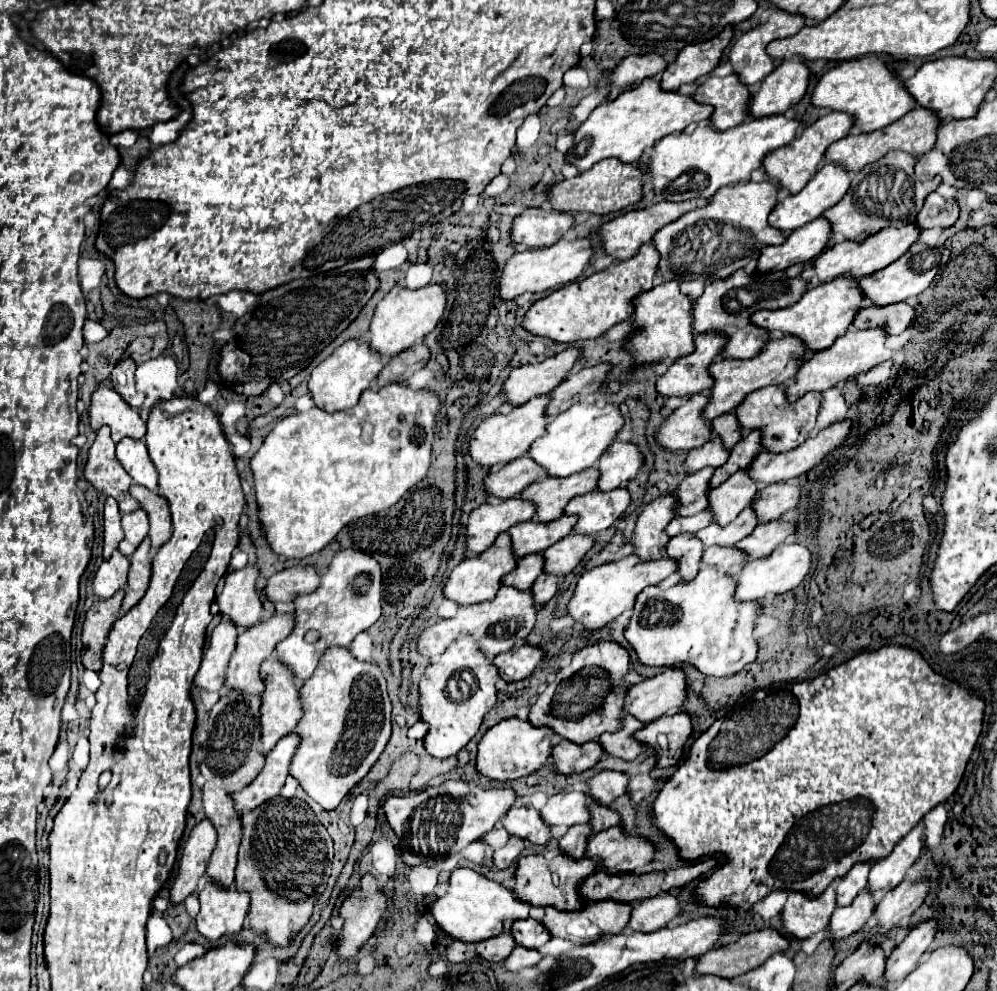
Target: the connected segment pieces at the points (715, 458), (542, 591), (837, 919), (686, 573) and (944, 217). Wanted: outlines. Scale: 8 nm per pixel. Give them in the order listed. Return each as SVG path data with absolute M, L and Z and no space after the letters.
M711 438L707 444L699 446L699 448L693 448L687 452L687 458L685 458L685 474L691 474L691 472L697 472L697 470L703 470L707 466L711 468L719 468L719 464L727 462L727 448L723 448L723 444L715 438Z
M543 574L539 576L539 580L535 580L535 584L531 586L531 594L533 594L533 604L537 608L547 604L555 596L559 580L561 580L559 576L549 576L549 574Z
M867 890L859 892L859 896L849 906L835 908L835 912L829 920L831 938L841 940L841 938L855 934L869 920L873 908L875 908L875 900Z
M693 534L685 536L673 536L667 542L665 558L673 558L677 562L677 574L681 580L691 580L699 570L699 558L703 552L701 540L697 540Z
M937 192L929 194L923 210L919 212L915 226L919 230L927 230L927 228L949 228L955 224L959 216L959 206L955 198L943 198Z

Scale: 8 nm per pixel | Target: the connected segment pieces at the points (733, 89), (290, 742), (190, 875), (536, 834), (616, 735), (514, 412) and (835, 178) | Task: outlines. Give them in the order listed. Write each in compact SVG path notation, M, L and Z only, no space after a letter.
M709 76L699 84L693 98L699 104L713 106L713 114L709 118L711 128L727 130L741 124L747 118L747 102L751 98L747 86L739 82L737 76Z
M287 734L277 742L277 746L267 754L265 766L259 772L259 776L241 792L235 792L233 800L237 814L255 810L257 806L265 804L267 800L279 794L279 790L285 784L285 778L289 776L289 764L297 746L299 746L299 736L295 734Z
M201 820L189 834L181 860L177 864L177 876L169 888L171 904L183 902L189 894L195 892L201 876L205 874L207 860L217 842L217 832L209 820Z
M529 802L511 806L507 816L499 820L499 826L505 828L511 836L519 836L521 840L531 844L547 844L551 840L551 828L547 828L539 812Z
M623 714L623 728L613 732L613 734L603 734L599 736L599 744L601 748L615 756L615 758L623 758L623 760L635 760L645 748L643 744L637 744L637 740L633 740L633 732L643 728L645 724L641 724L637 718L629 716L629 714Z
M537 396L529 400L523 406L515 406L505 414L493 414L485 418L475 432L469 438L469 450L467 454L483 468L497 468L499 464L507 464L511 460L517 460L527 454L527 448L533 444L535 438L545 434L547 426L547 416L545 416L545 406L547 406L547 396Z
M823 164L819 166L819 170L815 172L815 176L805 184L805 188L793 196L787 196L785 200L781 200L775 210L769 214L769 224L775 228L775 230L781 230L785 234L791 234L793 230L805 226L807 222L819 218L827 208L835 206L843 194L849 190L849 184L851 184L851 176L849 172L845 172L841 166L837 164Z

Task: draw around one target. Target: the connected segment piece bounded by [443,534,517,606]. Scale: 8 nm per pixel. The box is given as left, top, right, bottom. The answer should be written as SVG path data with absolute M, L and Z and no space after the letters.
M499 534L497 540L493 542L493 546L489 550L485 550L483 554L475 556L475 558L469 558L469 560L463 560L459 566L455 566L443 586L443 596L447 600L453 600L461 606L469 606L469 604L477 604L477 602L485 602L485 600L491 600L497 590L501 588L501 578L511 572L515 568L517 560L515 560L515 554L511 550L511 538L509 534Z

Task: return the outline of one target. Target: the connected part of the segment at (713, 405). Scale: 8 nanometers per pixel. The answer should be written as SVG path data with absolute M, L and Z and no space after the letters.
M783 336L783 338L771 340L769 344L765 344L763 350L759 352L759 356L753 356L749 360L733 360L733 358L715 360L709 368L715 384L711 388L709 404L703 410L705 420L713 420L721 414L727 414L727 412L735 410L735 406L743 402L743 396L747 396L747 394L751 394L759 388L765 388L765 386L771 386L771 384L777 386L777 384L783 384L783 382L791 380L795 376L797 366L801 364L801 360L805 360L807 356L811 356L811 354L805 352L805 346L797 338Z

